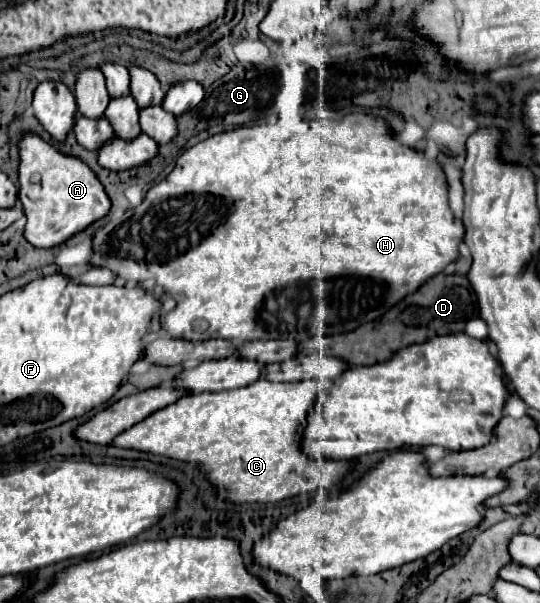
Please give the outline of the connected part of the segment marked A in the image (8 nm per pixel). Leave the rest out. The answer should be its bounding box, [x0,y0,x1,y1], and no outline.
[19,133,111,249]

